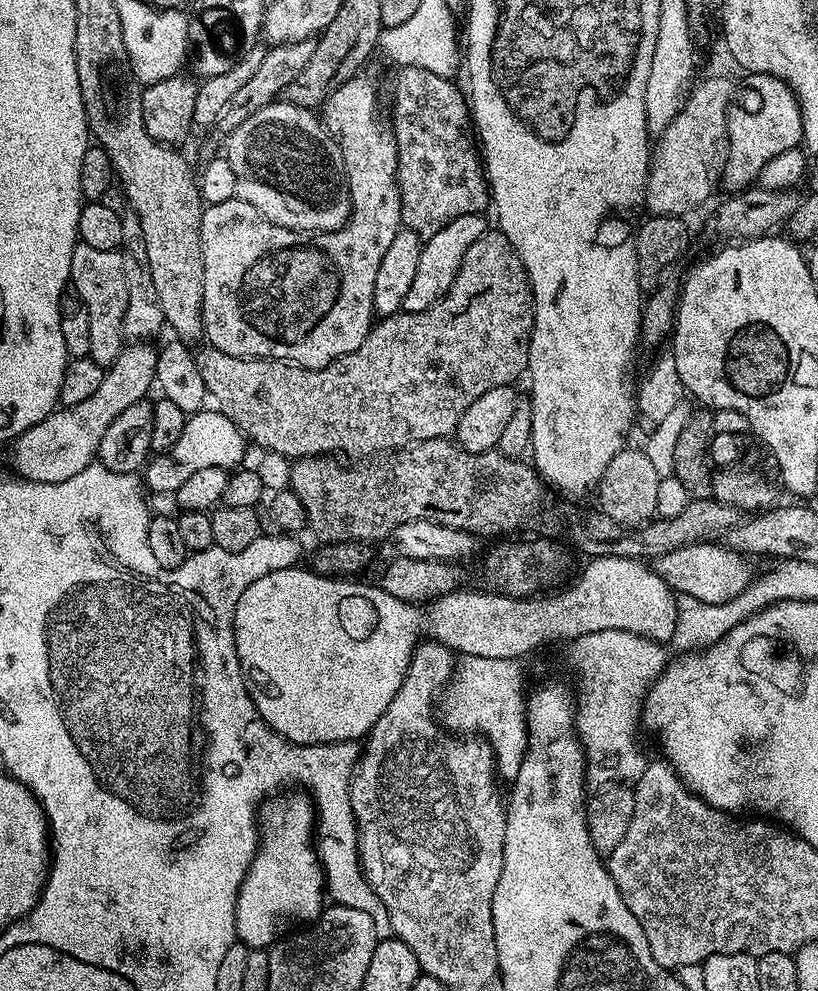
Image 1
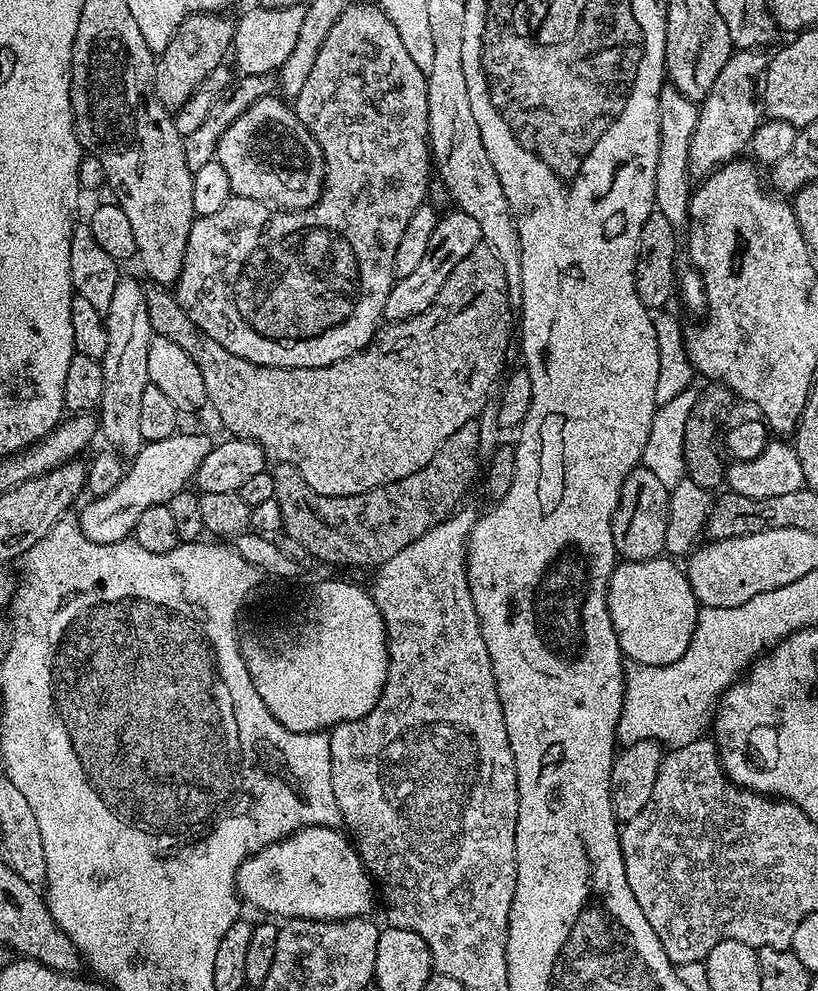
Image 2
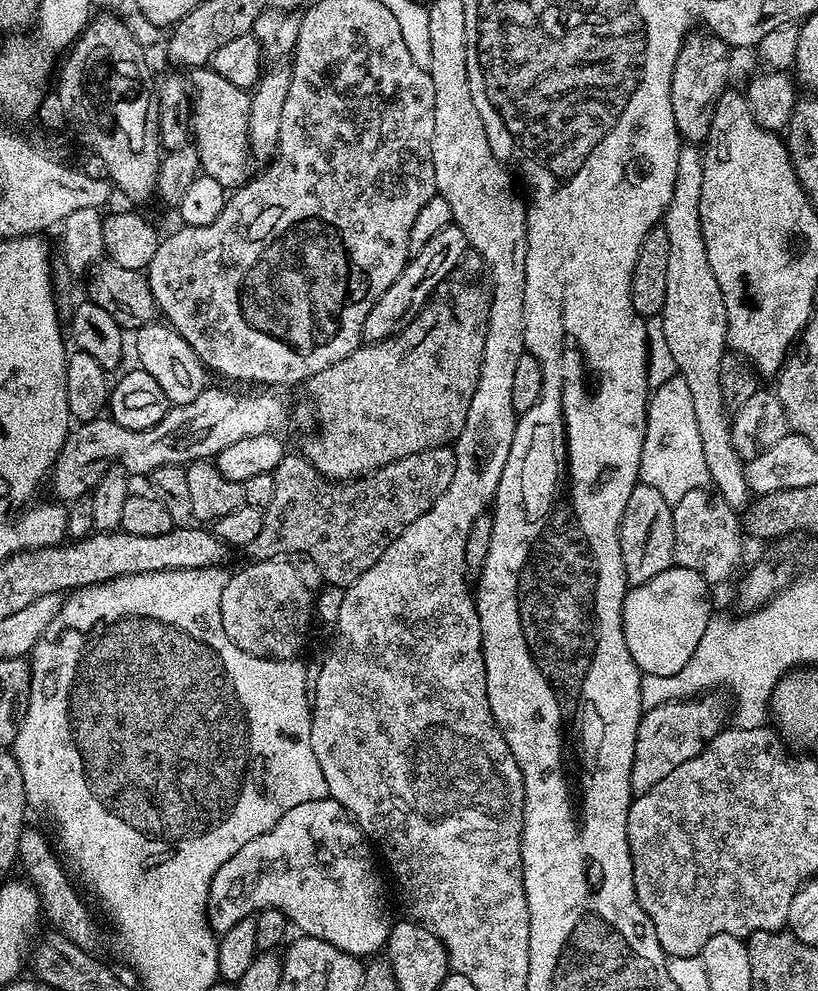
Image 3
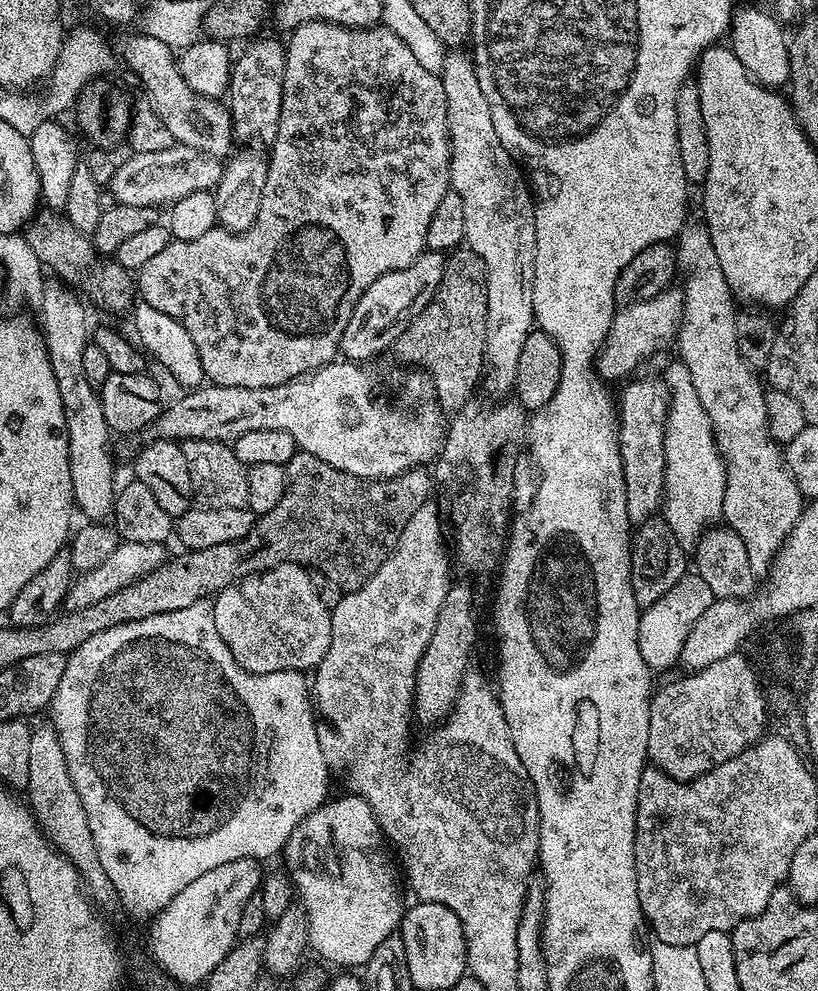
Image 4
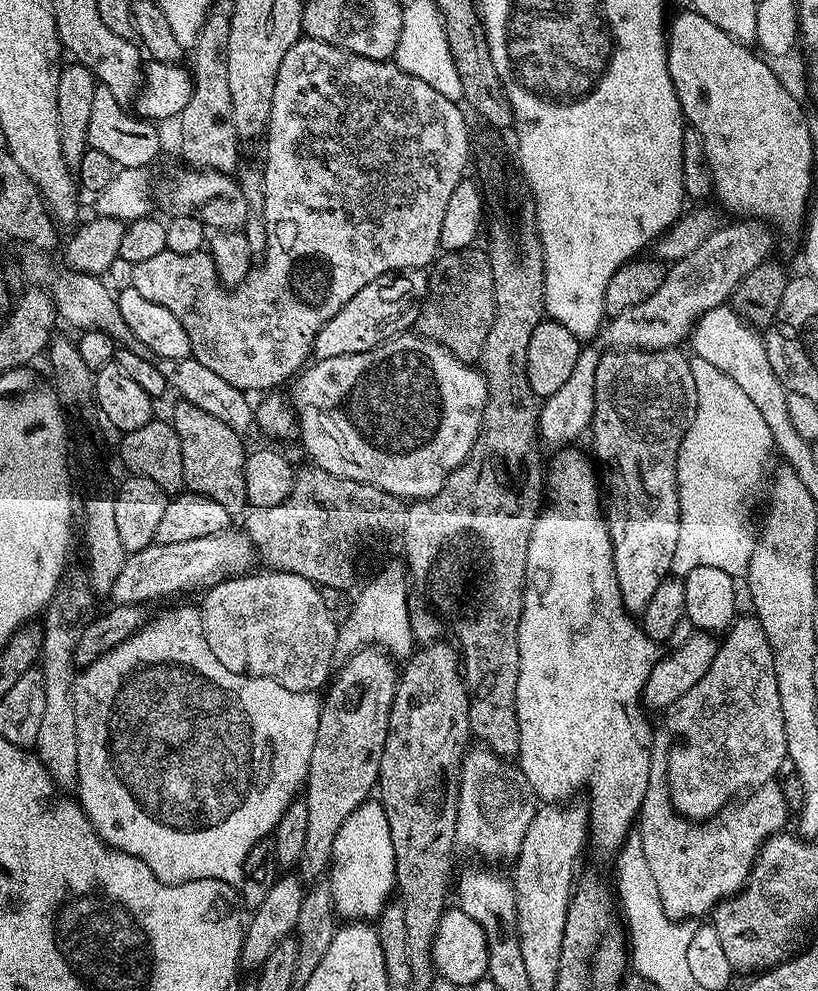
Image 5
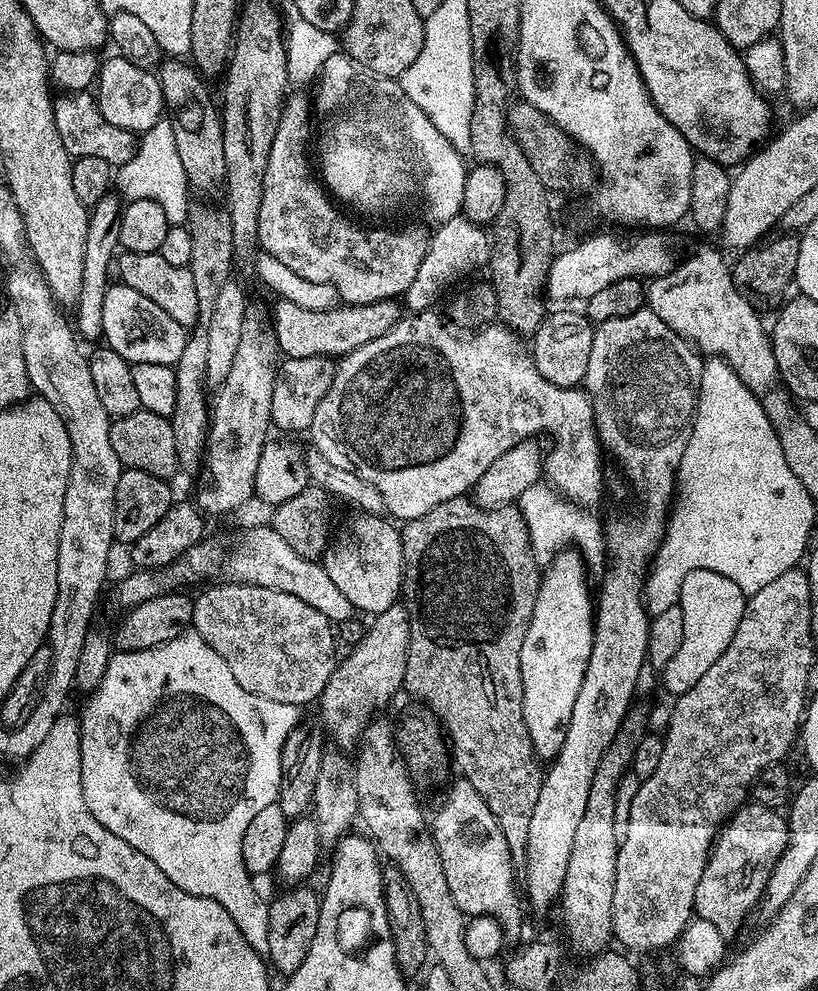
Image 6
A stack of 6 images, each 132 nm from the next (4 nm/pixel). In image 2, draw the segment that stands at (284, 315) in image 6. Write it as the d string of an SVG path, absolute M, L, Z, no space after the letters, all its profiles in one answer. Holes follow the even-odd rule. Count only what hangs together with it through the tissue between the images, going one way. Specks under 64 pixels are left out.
M451 210L439 217L434 226L434 234L430 234L430 243L426 250L426 255L422 258L422 263L410 274L399 277L393 283L390 290L390 298L386 298L384 307L384 320L395 322L398 320L409 320L418 314L422 314L438 298L438 290L446 286L446 278L450 278L450 270L470 254L482 242L478 222L470 218L470 214L459 210Z

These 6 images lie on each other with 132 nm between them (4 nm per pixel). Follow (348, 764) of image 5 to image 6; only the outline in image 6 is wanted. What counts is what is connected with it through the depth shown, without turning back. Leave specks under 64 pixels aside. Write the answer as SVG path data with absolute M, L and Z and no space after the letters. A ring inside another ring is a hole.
M394 603L371 617L362 639L351 645L352 653L345 660L343 657L330 674L330 682L326 682L318 701L318 719L325 733L341 744L337 744L341 749L351 749L369 720L379 713L376 711L386 707L392 695L403 689L409 642L408 611L403 603Z

